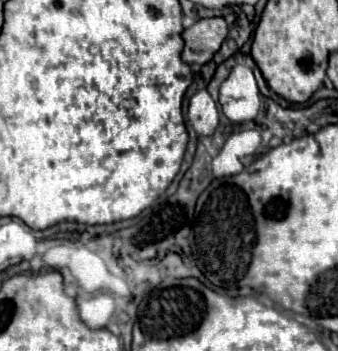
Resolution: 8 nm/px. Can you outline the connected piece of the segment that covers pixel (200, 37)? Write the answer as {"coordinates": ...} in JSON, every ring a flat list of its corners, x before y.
{"coordinates":[[224,17,196,21,190,29,182,31,184,39,182,61,188,65,206,65,220,49,226,35,228,35,228,25]]}

